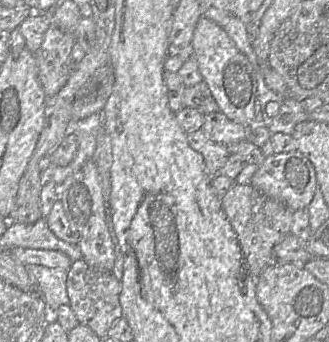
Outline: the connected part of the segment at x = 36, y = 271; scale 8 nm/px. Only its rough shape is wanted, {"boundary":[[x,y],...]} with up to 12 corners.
{"boundary":[[25,267],[50,314],[69,305],[68,270]]}

